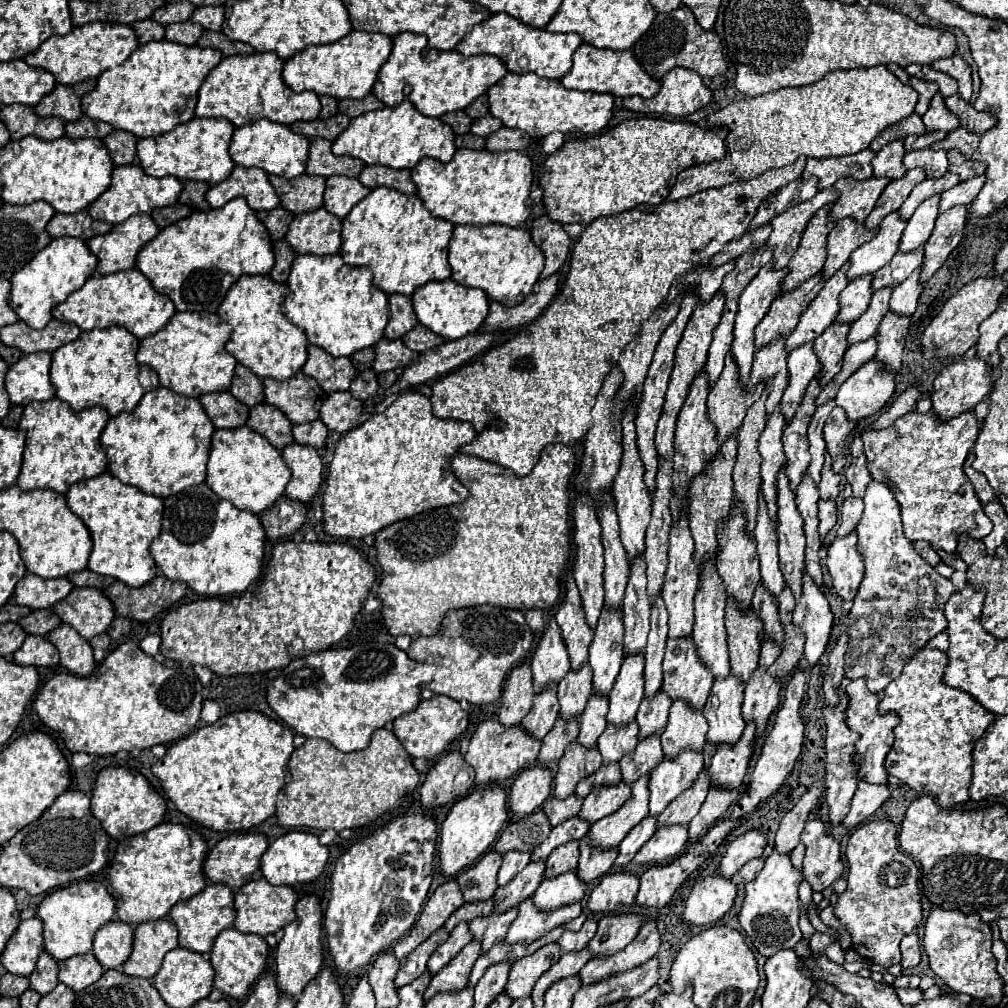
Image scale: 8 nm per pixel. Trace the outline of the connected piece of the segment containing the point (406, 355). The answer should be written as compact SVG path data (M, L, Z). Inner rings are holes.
M380 339L376 345L374 345L374 351L376 351L376 359L374 359L374 365L372 369L376 373L384 373L384 371L390 371L390 369L398 369L398 367L408 367L410 363L414 363L414 359L418 359L420 355L410 351L400 339L396 341L390 341L390 339Z

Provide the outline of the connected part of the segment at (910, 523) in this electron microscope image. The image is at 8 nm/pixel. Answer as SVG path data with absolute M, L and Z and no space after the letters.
M934 411L906 413L886 429L870 429L860 437L868 457L870 475L890 485L900 505L904 535L910 541L930 541L932 549L956 551L958 535L968 533L982 539L992 531L982 503L964 475L964 461L978 437L978 419L974 411L966 411L954 419L938 419Z

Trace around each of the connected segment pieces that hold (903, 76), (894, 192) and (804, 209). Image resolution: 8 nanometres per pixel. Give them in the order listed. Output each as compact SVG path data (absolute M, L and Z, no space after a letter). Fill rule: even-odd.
M890 63L888 69L890 69L902 83L906 83L906 85L910 85L912 89L918 91L920 99L918 99L918 105L916 105L916 113L918 113L918 115L924 115L924 113L928 111L928 105L930 105L932 95L938 93L938 85L936 85L936 83L930 83L930 81L924 81L924 79L918 79L918 77L912 77L912 75L908 75L900 65L894 65L894 63Z
M912 169L912 171L906 171L906 175L902 179L894 179L894 183L888 183L888 187L882 191L874 211L864 221L866 229L876 229L880 225L880 221L888 213L896 211L904 203L904 199L910 195L910 191L924 179L926 179L926 173L922 169Z
M824 189L818 191L812 199L786 209L782 215L772 219L772 233L768 237L768 241L764 243L766 247L774 247L774 267L784 269L790 261L790 257L794 255L798 243L800 243L800 235L808 223L808 219L822 207L834 203L836 199L836 191L832 189Z

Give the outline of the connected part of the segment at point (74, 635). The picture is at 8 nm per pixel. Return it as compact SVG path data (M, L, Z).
M60 625L48 635L48 639L58 647L60 663L68 671L80 677L92 675L92 671L96 669L94 651L90 643L78 635L78 631L74 631L70 625Z

